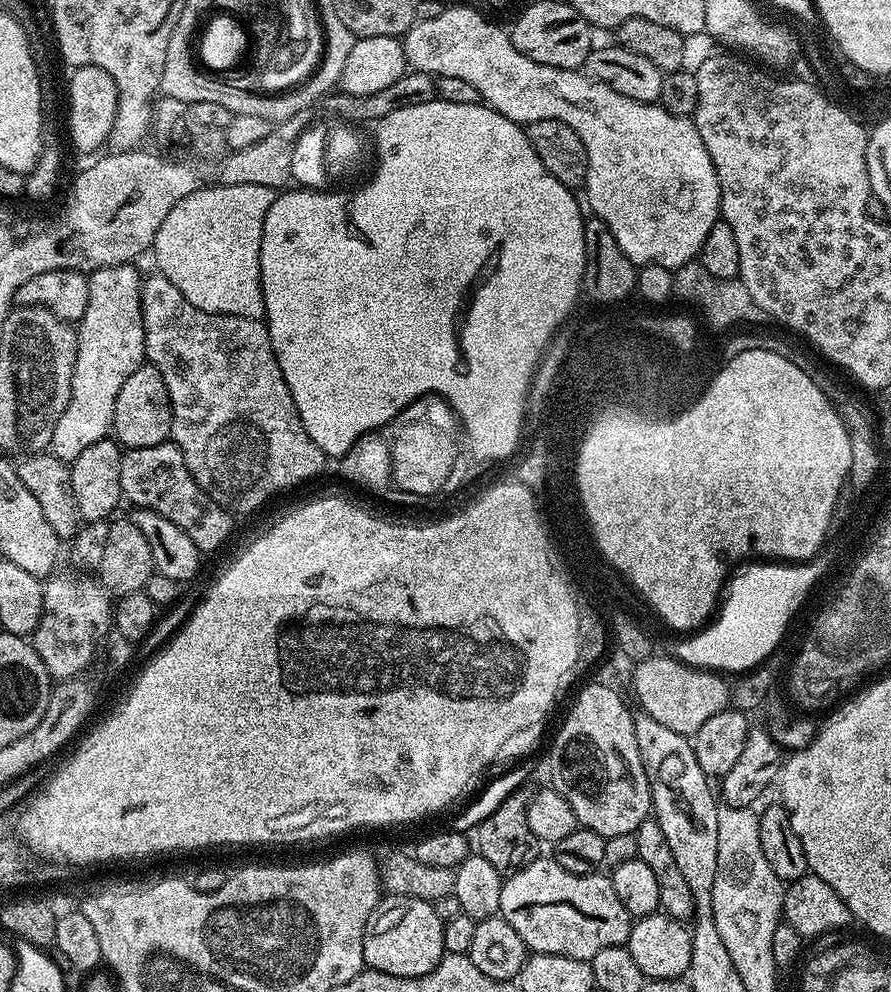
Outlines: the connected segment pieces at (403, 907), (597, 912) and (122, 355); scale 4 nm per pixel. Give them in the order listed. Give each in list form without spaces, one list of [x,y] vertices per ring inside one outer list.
[[[388,896],[376,908],[376,915],[364,935],[364,962],[373,972],[395,976],[430,974],[444,957],[444,923],[434,914],[432,904],[413,896]]]
[[[537,858],[517,872],[511,873],[502,886],[502,902],[499,915],[504,917],[514,930],[518,930],[518,938],[533,953],[558,954],[575,960],[592,961],[598,950],[606,950],[606,946],[627,945],[634,917],[622,906],[612,885],[612,877],[608,874],[570,874],[554,858]]]
[[[132,264],[117,268],[99,268],[88,276],[86,314],[78,321],[76,361],[72,379],[72,397],[54,426],[47,451],[64,464],[71,465],[82,450],[94,446],[112,432],[114,402],[122,382],[145,363],[144,322],[140,305],[142,272]]]

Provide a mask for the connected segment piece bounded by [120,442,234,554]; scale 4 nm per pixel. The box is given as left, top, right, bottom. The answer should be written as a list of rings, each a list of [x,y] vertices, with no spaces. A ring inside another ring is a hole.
[[[165,442],[158,446],[129,448],[121,455],[120,461],[122,462],[120,490],[127,503],[129,500],[136,508],[154,510],[154,514],[162,514],[162,518],[174,522],[174,526],[178,526],[178,530],[182,530],[186,534],[186,538],[190,538],[190,542],[194,542],[194,546],[201,554],[208,554],[227,542],[228,535],[232,532],[233,513],[218,502],[214,502],[214,498],[205,494],[198,486],[198,482],[194,482],[194,478],[188,472],[186,462],[182,458],[182,450],[178,450],[176,444]]]

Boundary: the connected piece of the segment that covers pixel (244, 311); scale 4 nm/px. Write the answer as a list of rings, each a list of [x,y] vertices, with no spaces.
[[[217,184],[191,192],[166,214],[166,222],[162,222],[156,235],[154,253],[159,275],[170,278],[182,290],[182,298],[198,310],[264,320],[264,287],[260,284],[262,226],[266,222],[266,210],[270,210],[276,198],[277,193],[270,186],[245,184]]]

